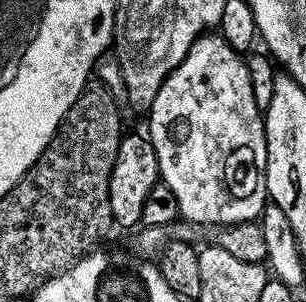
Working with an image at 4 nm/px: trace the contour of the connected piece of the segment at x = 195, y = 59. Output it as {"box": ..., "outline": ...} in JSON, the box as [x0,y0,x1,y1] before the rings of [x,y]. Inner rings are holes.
{"box":[147,34,267,226],"outline":[[[219,34],[198,36],[183,62],[179,62],[179,66],[175,66],[159,86],[159,94],[155,94],[147,115],[147,135],[159,158],[160,179],[171,186],[179,201],[181,216],[186,221],[194,226],[220,226],[256,221],[260,217],[267,203],[265,117],[255,102],[249,65],[242,53],[235,51]]]}

